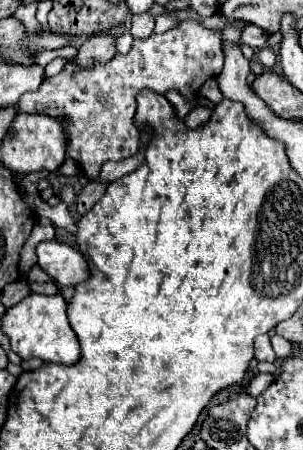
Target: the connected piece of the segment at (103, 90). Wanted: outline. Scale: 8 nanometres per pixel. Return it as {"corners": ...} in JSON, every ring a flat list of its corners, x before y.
{"corners":[[189,18,169,32,153,32,149,38,133,40,127,54,115,54,109,62,95,64,89,70,69,60,63,70,57,76,47,78,37,92,23,94,17,106,19,112,43,112,45,116,59,118,67,134,67,156,81,164,87,178,93,180,99,176,105,162,125,160,139,152,139,130,133,124,135,94,143,88,151,88,157,94,177,90,185,98,193,100,199,86,207,80,205,68,211,68,209,74,213,76,223,68,221,32,209,30]]}

